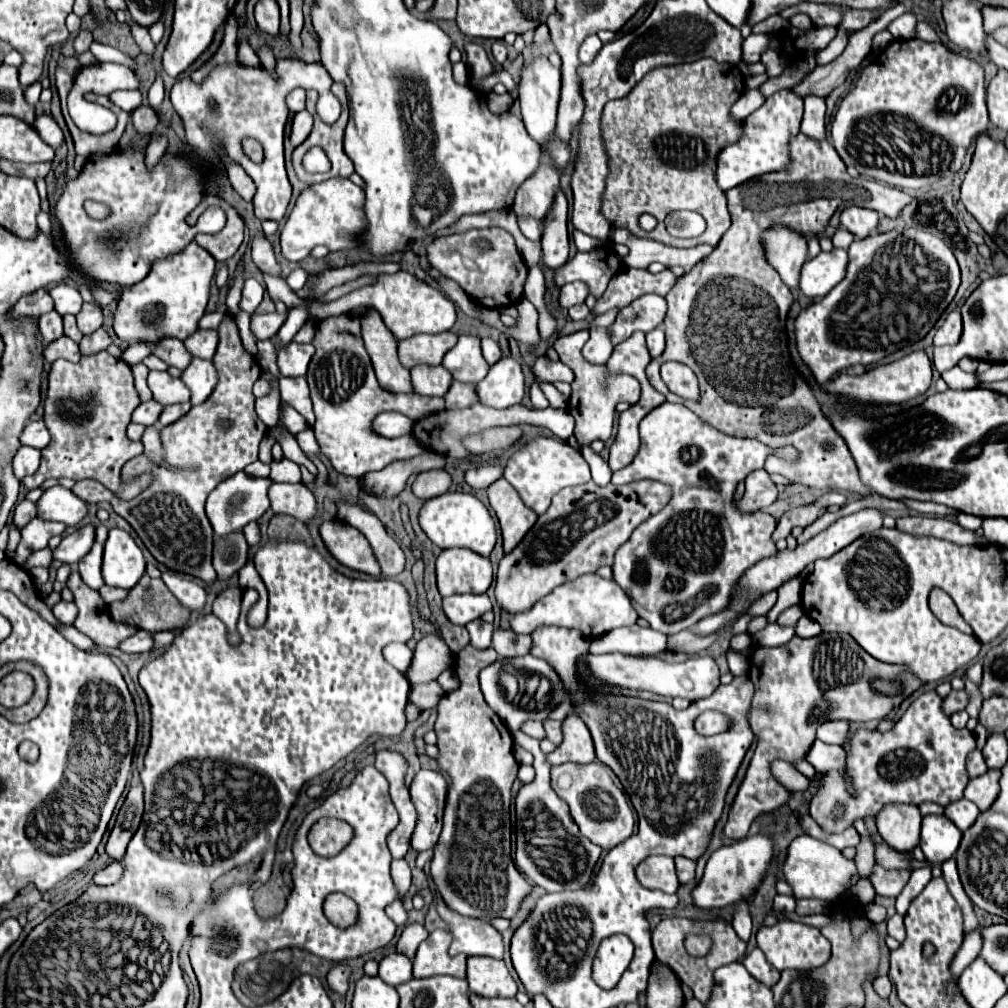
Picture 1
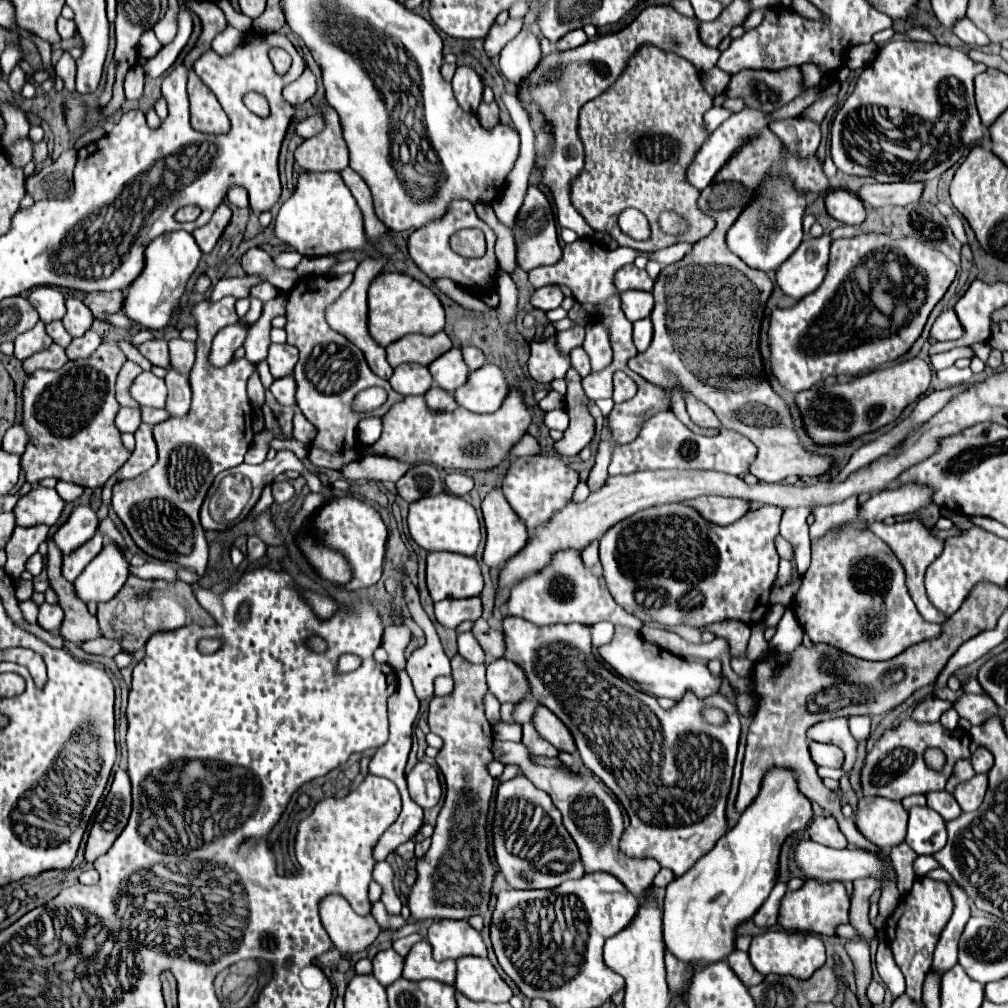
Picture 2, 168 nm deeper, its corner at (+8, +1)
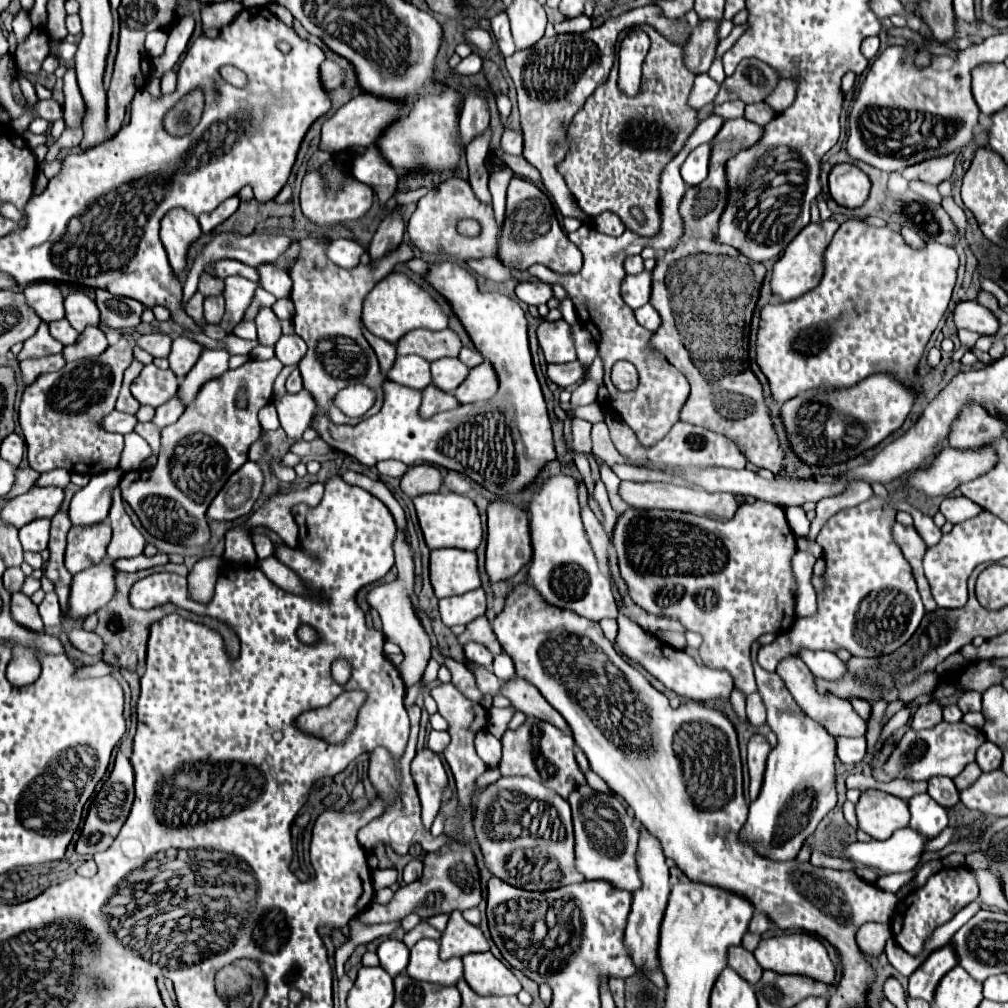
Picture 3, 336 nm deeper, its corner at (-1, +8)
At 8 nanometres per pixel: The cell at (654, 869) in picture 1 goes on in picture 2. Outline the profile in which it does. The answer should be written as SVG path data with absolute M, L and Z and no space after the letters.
M531 762L521 766L521 770L537 788L545 790L551 796L553 804L563 814L563 824L579 846L585 872L609 872L617 876L637 898L643 898L647 890L653 888L653 878L661 870L659 862L653 858L627 858L619 852L619 841L624 832L622 810L597 776L573 772L571 768L561 768L561 766L557 768L535 766Z

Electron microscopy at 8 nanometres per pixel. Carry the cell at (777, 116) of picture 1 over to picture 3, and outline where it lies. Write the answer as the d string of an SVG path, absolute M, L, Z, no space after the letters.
M700 145L698 149L694 149L694 153L690 153L690 157L686 157L686 161L680 167L680 175L688 185L698 185L706 179L708 173L708 159L710 159L710 145Z

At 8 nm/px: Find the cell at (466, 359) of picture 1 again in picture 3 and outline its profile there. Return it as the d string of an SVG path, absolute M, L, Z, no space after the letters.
M446 357L446 359L438 359L430 365L430 371L432 371L432 383L446 391L446 393L452 393L468 375L468 367L462 365L462 361L456 357Z

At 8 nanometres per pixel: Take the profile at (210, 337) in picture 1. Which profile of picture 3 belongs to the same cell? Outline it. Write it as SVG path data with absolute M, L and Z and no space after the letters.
M178 337L172 343L172 351L168 355L170 361L170 369L176 373L178 379L186 377L186 373L194 367L194 363L198 361L202 353L202 345L188 339L188 337Z

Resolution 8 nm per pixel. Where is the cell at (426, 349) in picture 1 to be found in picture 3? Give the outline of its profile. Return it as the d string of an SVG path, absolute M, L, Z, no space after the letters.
M414 329L396 343L398 355L414 353L424 357L430 363L442 357L458 357L460 349L462 349L462 343L452 329L442 329L442 331Z

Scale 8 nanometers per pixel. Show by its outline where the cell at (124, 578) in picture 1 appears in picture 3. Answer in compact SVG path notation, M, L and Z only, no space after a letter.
M110 559L88 567L72 577L70 597L68 597L68 617L86 619L96 613L114 595L114 567Z

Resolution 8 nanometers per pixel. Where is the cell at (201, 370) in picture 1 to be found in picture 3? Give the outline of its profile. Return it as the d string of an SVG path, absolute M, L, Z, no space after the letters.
M174 397L166 405L156 409L156 415L154 415L152 423L156 425L158 431L162 431L166 425L172 425L182 413L184 413L184 409L182 409L182 405L178 405L178 397Z

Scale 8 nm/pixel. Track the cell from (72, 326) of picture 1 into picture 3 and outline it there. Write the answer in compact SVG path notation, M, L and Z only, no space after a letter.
M60 319L60 321L50 323L48 329L50 329L50 335L52 335L56 341L60 341L62 345L70 345L70 343L74 343L74 341L78 339L78 331L72 329L66 319Z

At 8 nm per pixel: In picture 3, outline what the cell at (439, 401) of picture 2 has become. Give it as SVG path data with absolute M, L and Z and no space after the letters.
M428 385L424 391L422 391L422 405L418 409L420 417L428 419L432 417L434 413L440 413L440 411L450 411L450 409L456 409L458 407L458 401L452 397L452 393L442 393L440 389L436 389L434 385Z

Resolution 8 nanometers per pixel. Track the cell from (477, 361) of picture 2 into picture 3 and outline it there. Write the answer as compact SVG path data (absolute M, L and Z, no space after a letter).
M466 347L460 351L458 359L460 359L466 367L476 367L476 365L480 365L480 363L484 361L484 357L480 357L480 353L476 353L474 349L466 349Z

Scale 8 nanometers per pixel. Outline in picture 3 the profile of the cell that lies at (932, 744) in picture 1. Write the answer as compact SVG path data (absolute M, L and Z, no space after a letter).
M964 721L958 723L938 723L932 729L914 731L908 729L902 741L894 747L894 753L884 765L884 771L892 779L910 779L910 781L928 781L934 775L946 775L956 777L968 763L974 761L976 749L986 741L984 733L980 729L974 729L966 725Z

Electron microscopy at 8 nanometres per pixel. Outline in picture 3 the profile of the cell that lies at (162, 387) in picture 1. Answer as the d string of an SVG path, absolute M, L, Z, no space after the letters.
M146 365L140 377L132 383L130 391L140 405L156 409L174 397L178 391L178 379L170 369L162 371L156 365Z

